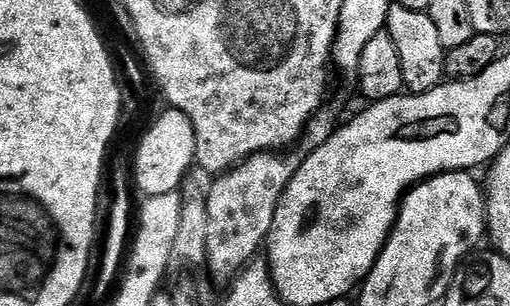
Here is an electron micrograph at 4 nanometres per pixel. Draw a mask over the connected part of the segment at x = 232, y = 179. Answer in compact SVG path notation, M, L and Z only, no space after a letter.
M277 151L256 153L236 169L220 174L210 187L209 198L205 201L203 239L209 256L207 270L215 280L232 282L262 252L279 199L299 166L298 159L281 156L285 155Z

